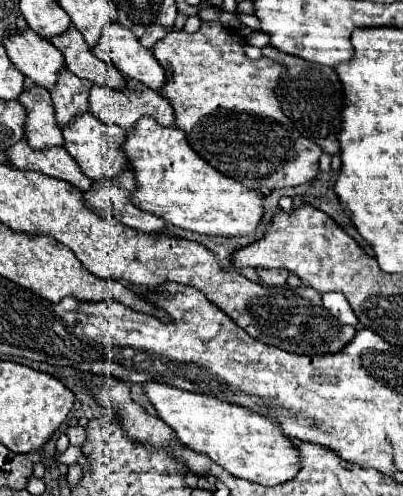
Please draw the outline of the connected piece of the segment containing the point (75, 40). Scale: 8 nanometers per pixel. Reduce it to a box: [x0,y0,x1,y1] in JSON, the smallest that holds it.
[50,25,124,89]

